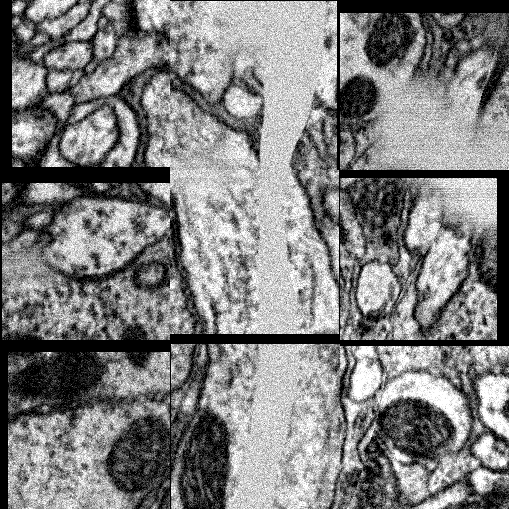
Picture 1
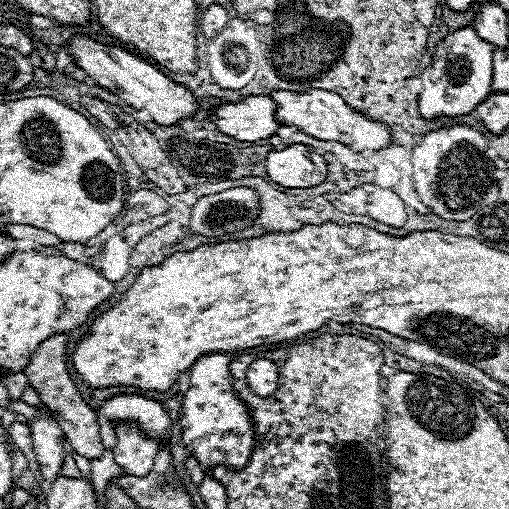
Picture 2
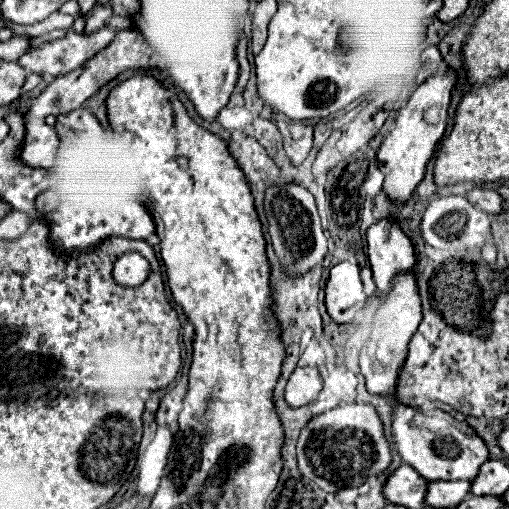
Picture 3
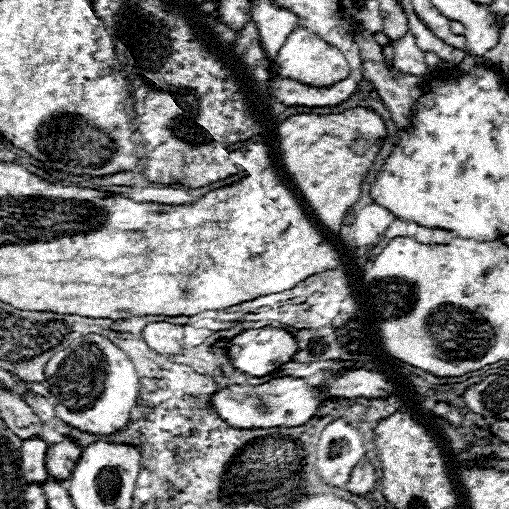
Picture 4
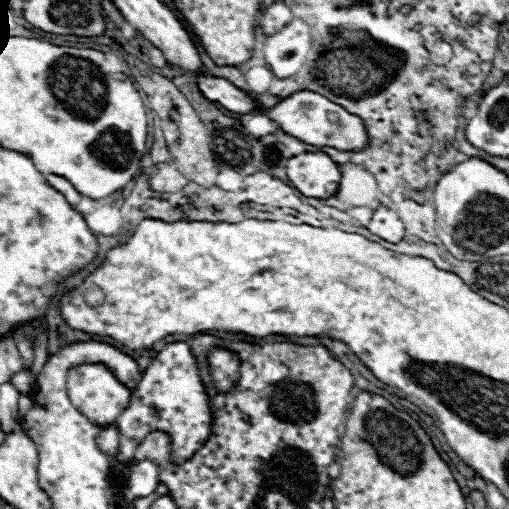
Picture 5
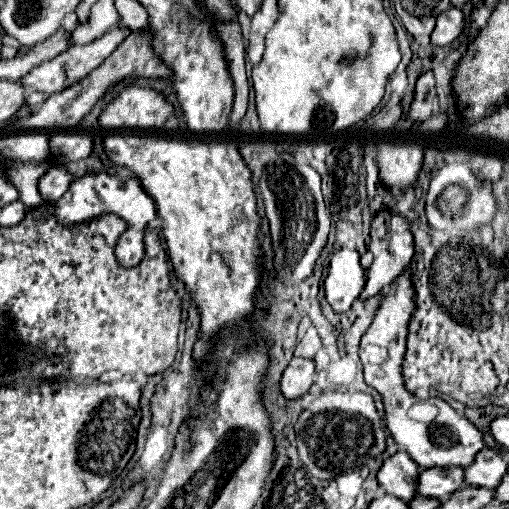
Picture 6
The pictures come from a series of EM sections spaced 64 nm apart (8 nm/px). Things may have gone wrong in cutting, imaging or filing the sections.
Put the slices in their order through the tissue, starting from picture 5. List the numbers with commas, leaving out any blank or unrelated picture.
5, 4, 1, 2, 3, 6

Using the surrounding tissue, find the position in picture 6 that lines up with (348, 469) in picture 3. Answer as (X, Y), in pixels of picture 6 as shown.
(349, 457)

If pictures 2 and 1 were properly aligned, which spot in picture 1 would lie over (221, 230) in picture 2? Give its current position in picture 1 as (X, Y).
(317, 207)

